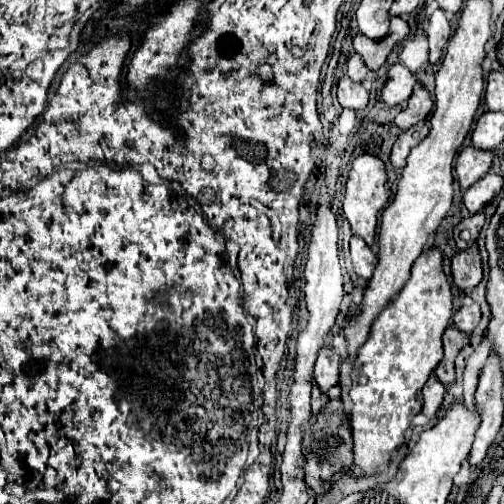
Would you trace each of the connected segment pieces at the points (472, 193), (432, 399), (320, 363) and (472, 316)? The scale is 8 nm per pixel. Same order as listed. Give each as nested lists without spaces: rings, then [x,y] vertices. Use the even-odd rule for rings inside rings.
[[[487,173],[483,179],[473,183],[465,193],[463,193],[463,203],[469,209],[469,213],[481,211],[489,201],[493,201],[503,187],[503,177],[497,173]]]
[[[431,375],[423,387],[423,413],[429,419],[437,417],[437,411],[443,405],[443,395],[445,395],[445,387],[435,379],[435,375]]]
[[[323,347],[315,361],[315,381],[323,393],[339,383],[339,355],[331,347]]]
[[[477,303],[463,305],[463,307],[453,315],[453,325],[455,325],[459,331],[467,333],[467,335],[473,333],[473,329],[479,325],[479,321],[481,321],[481,311],[479,311],[479,305],[477,305]]]

